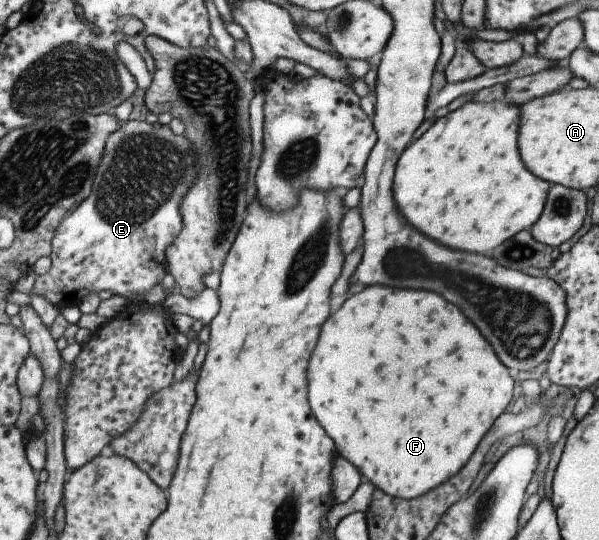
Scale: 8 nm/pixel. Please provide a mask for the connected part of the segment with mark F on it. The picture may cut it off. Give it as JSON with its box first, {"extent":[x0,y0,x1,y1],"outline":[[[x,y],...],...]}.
{"extent":[307,286,513,500],"outline":[[[369,286],[361,292],[349,296],[339,310],[335,310],[321,326],[319,340],[311,352],[307,362],[307,398],[311,412],[315,414],[317,422],[323,426],[325,434],[329,436],[329,414],[331,414],[331,440],[335,442],[335,452],[351,463],[363,474],[363,480],[369,481],[374,488],[381,489],[389,496],[409,500],[425,494],[433,486],[441,484],[449,476],[453,476],[473,454],[475,446],[489,430],[491,422],[505,410],[513,396],[513,379],[509,378],[507,368],[497,360],[491,346],[479,334],[479,330],[459,312],[457,306],[449,304],[435,292],[427,290],[405,290],[405,288],[391,288],[391,286]]]}

